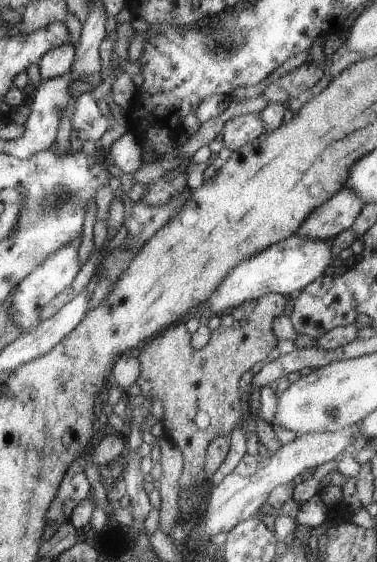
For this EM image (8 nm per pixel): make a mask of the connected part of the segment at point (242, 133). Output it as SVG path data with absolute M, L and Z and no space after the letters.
M248 113L227 120L223 128L223 144L233 151L240 149L264 134L264 121L259 113Z

